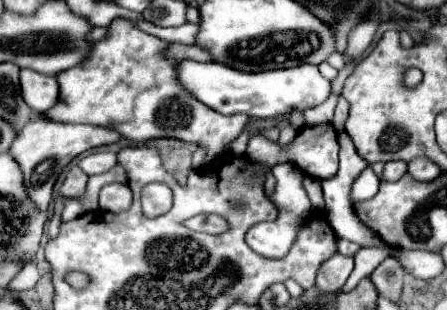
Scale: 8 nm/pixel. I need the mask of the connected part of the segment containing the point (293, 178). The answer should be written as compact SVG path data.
M282 163L272 168L273 175L276 179L275 189L269 197L269 201L277 207L279 215L273 223L261 223L261 225L255 225L251 231L249 231L249 237L247 237L247 245L257 251L259 255L265 255L265 257L283 257L289 253L291 245L295 243L297 239L297 233L301 231L301 227L309 221L311 217L311 203L307 199L307 193L303 191L303 172L292 163Z

